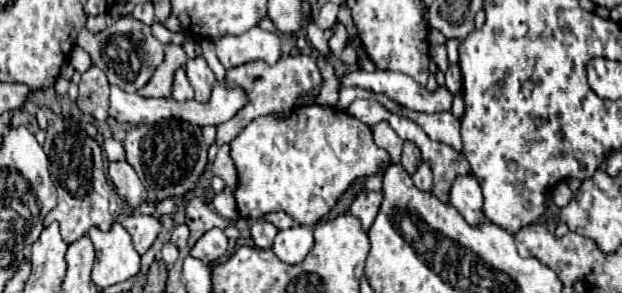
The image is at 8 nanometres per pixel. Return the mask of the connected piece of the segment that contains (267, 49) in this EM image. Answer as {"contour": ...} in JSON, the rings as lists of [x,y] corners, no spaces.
{"contour":[[[253,26],[241,36],[221,36],[215,38],[217,58],[225,68],[233,68],[251,60],[265,60],[275,64],[281,56],[281,40],[277,34]]]}

